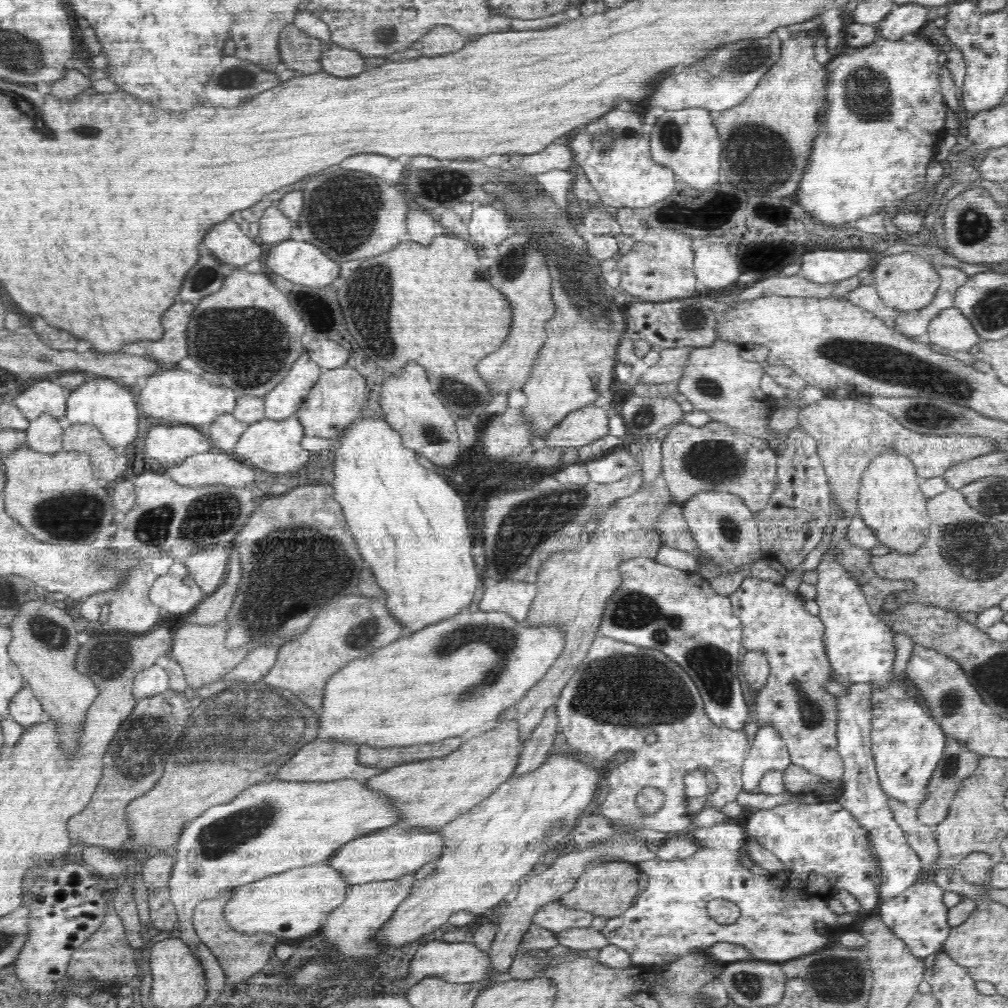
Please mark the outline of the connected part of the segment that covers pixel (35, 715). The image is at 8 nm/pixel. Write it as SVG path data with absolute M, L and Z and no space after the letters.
M27 685L14 694L13 699L10 700L9 711L11 719L25 728L38 724L45 719L41 702Z

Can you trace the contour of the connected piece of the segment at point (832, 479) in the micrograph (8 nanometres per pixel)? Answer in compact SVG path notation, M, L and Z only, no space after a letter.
M826 396L814 404L802 407L798 415L799 426L817 444L817 453L826 472L830 487L831 506L838 508L846 522L859 515L857 509L858 488L862 474L870 460L886 450L907 456L913 462L918 478L934 478L944 474L947 468L990 452L998 452L994 441L988 437L968 435L925 435L904 428L894 416L877 406L859 401L856 397L835 398Z

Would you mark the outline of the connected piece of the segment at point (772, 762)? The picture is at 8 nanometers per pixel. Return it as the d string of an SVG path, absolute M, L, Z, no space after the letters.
M774 725L759 727L741 770L744 791L754 791L769 770L783 771L791 765L791 758Z

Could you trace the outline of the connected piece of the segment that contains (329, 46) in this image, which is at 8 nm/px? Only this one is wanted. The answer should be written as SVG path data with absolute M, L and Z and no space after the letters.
M330 41L325 42L320 63L323 72L338 78L358 76L366 70L364 57Z

